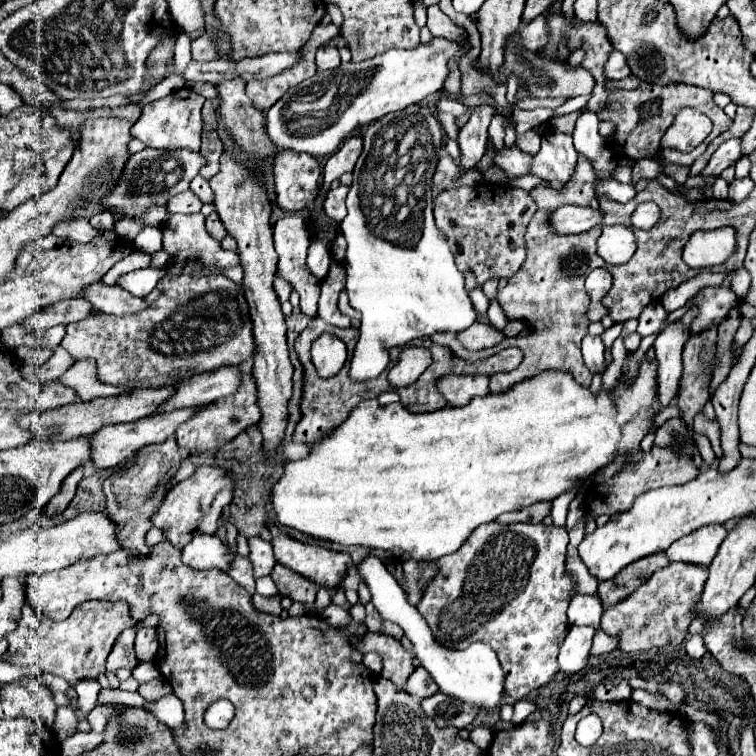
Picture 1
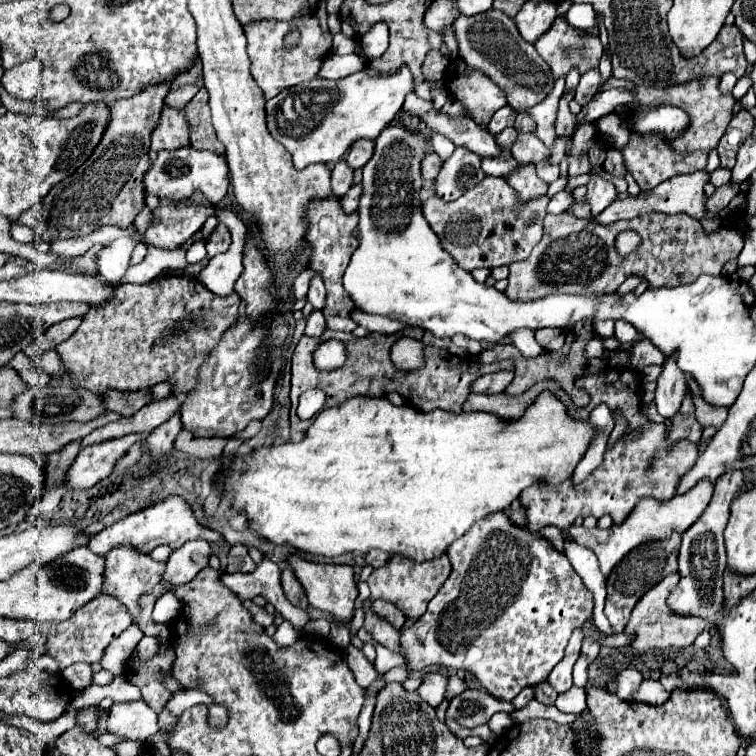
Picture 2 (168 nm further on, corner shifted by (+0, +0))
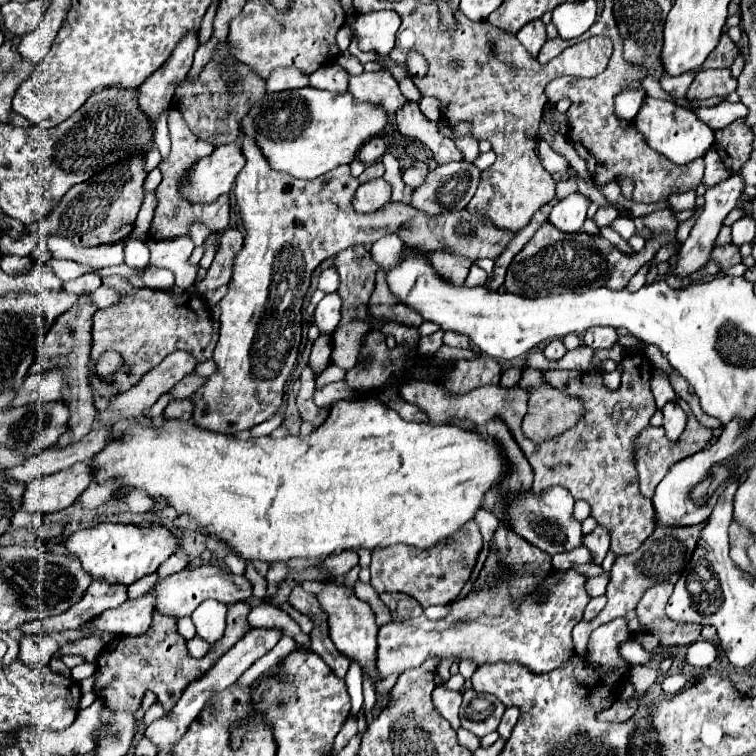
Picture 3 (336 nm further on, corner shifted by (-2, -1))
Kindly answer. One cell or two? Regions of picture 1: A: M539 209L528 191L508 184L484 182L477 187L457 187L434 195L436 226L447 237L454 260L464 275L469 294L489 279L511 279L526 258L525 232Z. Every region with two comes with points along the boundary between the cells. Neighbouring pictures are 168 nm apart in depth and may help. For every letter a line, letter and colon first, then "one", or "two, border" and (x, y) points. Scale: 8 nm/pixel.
A: one

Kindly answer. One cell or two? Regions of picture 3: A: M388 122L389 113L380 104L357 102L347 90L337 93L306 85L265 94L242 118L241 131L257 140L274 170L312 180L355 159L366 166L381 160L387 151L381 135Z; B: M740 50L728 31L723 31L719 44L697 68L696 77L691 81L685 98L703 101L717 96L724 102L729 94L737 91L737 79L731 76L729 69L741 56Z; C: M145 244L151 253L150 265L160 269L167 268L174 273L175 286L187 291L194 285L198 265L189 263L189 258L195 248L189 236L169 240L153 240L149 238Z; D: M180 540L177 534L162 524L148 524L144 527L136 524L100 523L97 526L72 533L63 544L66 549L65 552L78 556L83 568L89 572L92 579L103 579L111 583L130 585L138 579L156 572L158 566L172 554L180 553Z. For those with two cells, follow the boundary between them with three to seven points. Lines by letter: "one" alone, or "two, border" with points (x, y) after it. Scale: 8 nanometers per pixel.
A: two, border (380, 136), (375, 135), (368, 139), (358, 149), (356, 153), (357, 158)
B: two, border (729, 68), (708, 68), (696, 71)
C: one
D: one

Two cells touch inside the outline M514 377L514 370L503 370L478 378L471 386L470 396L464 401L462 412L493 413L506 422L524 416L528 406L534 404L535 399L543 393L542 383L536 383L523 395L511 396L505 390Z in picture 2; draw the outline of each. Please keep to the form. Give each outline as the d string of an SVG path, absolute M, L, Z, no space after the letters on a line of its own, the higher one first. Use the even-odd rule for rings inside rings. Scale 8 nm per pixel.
M503 370L483 375L483 377L474 381L474 384L471 386L471 392L483 395L497 395L498 393L503 393L506 388L508 388L508 385L511 385L514 377L514 370Z
M536 383L520 396L511 396L505 392L497 395L471 392L468 399L464 401L462 412L493 413L501 420L509 422L524 416L528 406L534 404L541 393L543 393L542 383Z

